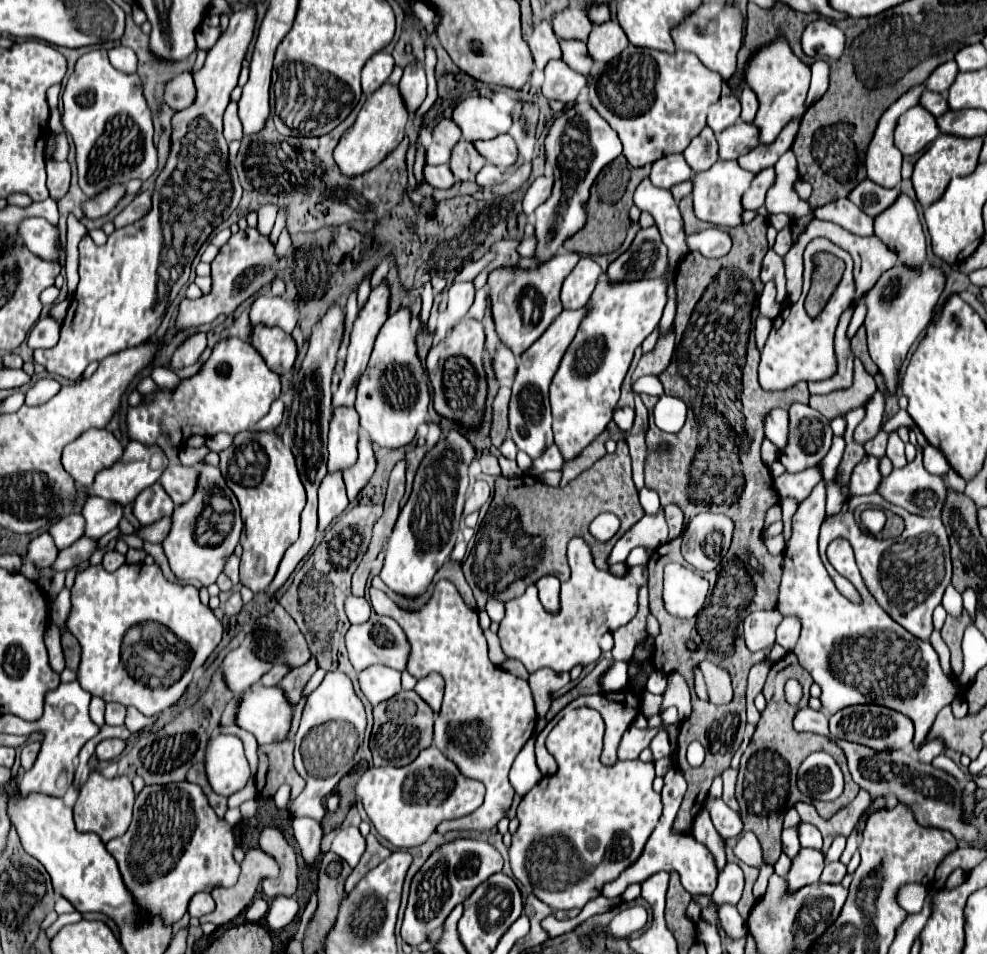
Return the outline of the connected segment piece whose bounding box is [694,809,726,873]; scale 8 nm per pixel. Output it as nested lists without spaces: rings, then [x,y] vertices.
[[[702,809],[694,821],[694,839],[698,843],[702,843],[714,857],[716,869],[718,873],[722,873],[722,867],[726,865],[726,855],[724,855],[724,845],[722,845],[722,837],[716,833],[710,815],[706,809]]]

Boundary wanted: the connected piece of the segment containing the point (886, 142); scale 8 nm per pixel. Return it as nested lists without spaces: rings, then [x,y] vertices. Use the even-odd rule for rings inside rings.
[[[924,85],[914,87],[906,95],[902,95],[880,119],[878,129],[874,133],[874,139],[866,153],[866,169],[868,179],[882,185],[882,187],[896,187],[900,183],[900,165],[902,165],[902,153],[894,147],[894,125],[898,117],[908,111],[910,107],[918,105],[920,93],[924,91]]]

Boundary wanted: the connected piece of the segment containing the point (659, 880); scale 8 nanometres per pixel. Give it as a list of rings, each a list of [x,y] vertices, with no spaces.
[[[660,871],[642,883],[642,897],[652,905],[654,911],[664,911],[666,889],[668,889],[668,873]]]

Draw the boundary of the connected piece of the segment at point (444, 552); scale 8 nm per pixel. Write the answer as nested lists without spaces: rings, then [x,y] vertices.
[[[450,429],[444,441],[438,441],[424,455],[408,503],[400,509],[394,531],[388,539],[384,567],[380,571],[382,581],[396,593],[406,597],[418,597],[432,583],[434,573],[450,557],[460,529],[460,517],[464,509],[464,497],[468,489],[468,467],[476,455],[474,445],[456,429]]]

